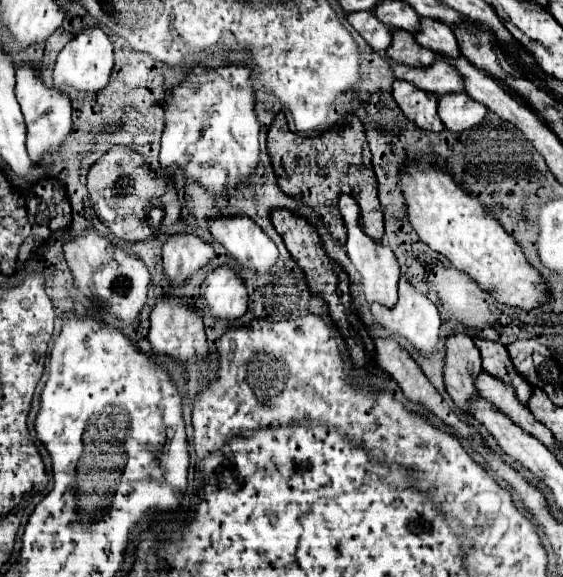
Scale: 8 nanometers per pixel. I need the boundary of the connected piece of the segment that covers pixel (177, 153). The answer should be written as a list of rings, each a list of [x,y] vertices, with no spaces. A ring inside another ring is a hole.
[[[244,64],[218,66],[198,78],[188,78],[166,94],[166,126],[160,150],[162,168],[176,164],[184,170],[186,178],[202,184],[216,196],[226,196],[240,182],[250,178],[258,164],[260,132],[250,74],[252,70]]]

